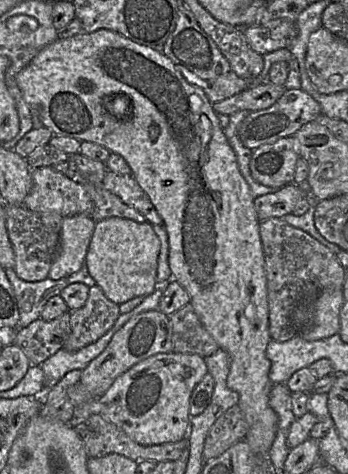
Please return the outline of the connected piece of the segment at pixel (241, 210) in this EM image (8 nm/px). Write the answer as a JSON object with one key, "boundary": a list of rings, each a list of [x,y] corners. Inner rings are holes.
{"boundary":[[[99,29],[91,33],[81,32],[67,39],[57,39],[44,47],[31,62],[17,74],[16,81],[29,108],[30,106],[38,106],[40,108],[42,124],[49,128],[54,135],[75,138],[80,142],[89,141],[97,143],[108,149],[111,153],[121,155],[129,165],[132,176],[147,194],[163,219],[163,226],[168,234],[169,266],[172,274],[176,277],[176,281],[188,292],[190,303],[205,329],[214,338],[220,349],[227,352],[230,357],[230,371],[227,377],[227,386],[239,394],[238,406],[241,408],[248,424],[248,430],[243,440],[248,443],[251,451],[256,456],[266,458],[277,434],[279,418],[277,413],[270,406],[270,392],[274,384],[269,379],[271,362],[266,356],[266,348],[271,337],[269,332],[267,277],[263,247],[259,233],[260,221],[257,218],[255,210],[255,198],[252,195],[250,186],[239,170],[236,154],[224,134],[224,128],[220,125],[218,114],[213,110],[213,104],[203,89],[186,81],[182,74],[176,69],[172,60],[163,52],[136,43],[117,32],[107,29]],[[109,103],[116,105],[116,114],[106,108],[106,105]],[[152,125],[157,125],[160,129],[160,134],[154,141],[151,140],[149,136],[149,128]]]}

